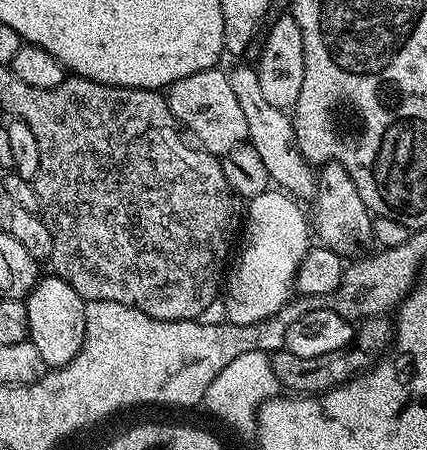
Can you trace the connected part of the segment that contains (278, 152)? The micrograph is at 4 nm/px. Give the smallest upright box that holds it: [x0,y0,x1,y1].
[228,65,316,199]

